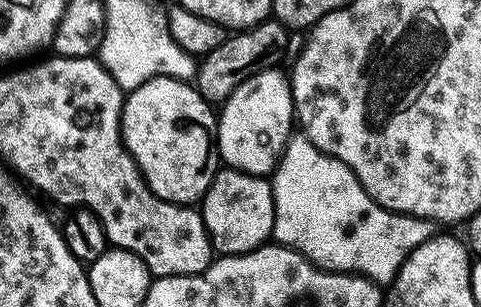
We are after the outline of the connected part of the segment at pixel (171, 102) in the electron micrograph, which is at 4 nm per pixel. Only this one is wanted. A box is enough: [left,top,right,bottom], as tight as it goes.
[121,75,219,205]

